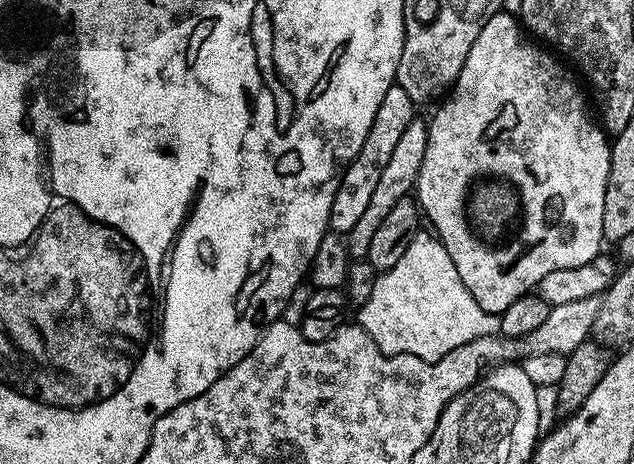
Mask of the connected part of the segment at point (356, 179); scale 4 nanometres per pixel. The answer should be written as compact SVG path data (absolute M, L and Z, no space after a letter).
M394 83L390 86L390 90L386 90L382 103L378 106L378 114L374 114L370 134L366 134L366 142L362 142L362 150L358 150L356 157L340 175L340 185L334 194L334 202L330 206L328 219L329 229L333 233L346 234L354 230L354 225L361 220L366 205L370 203L370 197L374 195L374 189L378 187L382 170L389 164L396 143L402 138L406 126L410 126L417 112L417 105L412 103L410 94L406 94L406 90L402 90L400 84Z

